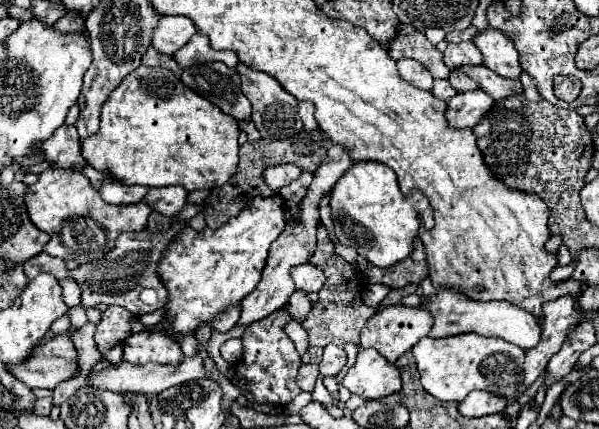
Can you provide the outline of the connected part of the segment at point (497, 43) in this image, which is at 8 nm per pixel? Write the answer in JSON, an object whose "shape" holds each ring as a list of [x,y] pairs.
{"shape":[[[487,28],[485,32],[479,32],[473,42],[477,44],[477,48],[483,54],[483,64],[497,72],[503,78],[511,78],[511,80],[519,80],[523,68],[519,66],[519,54],[513,46],[511,40],[507,40],[505,34]]]}

